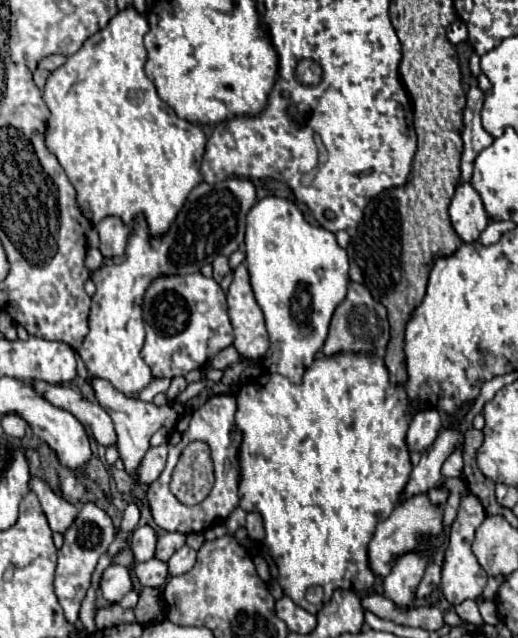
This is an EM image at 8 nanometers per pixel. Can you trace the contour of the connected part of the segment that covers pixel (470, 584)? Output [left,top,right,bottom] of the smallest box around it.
[442,493,488,605]

